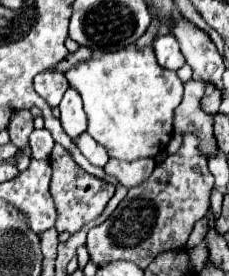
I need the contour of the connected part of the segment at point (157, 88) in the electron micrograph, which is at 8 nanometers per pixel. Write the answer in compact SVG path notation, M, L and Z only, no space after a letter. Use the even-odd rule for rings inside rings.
M134 43L122 51L104 53L102 57L90 57L66 73L68 87L78 91L84 101L84 111L88 115L88 133L100 145L104 145L114 159L134 161L138 157L156 157L162 149L166 149L172 137L172 117L174 109L180 105L182 99L182 81L178 79L176 71L166 71L158 65L154 47L136 47Z

